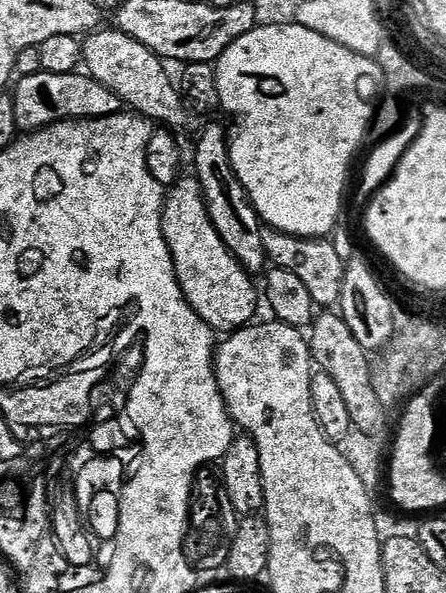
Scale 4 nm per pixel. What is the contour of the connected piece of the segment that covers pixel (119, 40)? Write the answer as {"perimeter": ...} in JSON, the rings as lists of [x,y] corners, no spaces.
{"perimeter":[[[117,27],[99,28],[85,38],[82,46],[84,69],[89,76],[96,78],[108,91],[122,100],[123,106],[149,119],[151,122],[163,121],[166,127],[182,125],[186,121],[187,106],[179,86],[166,74],[167,66],[163,58],[155,55],[142,41],[122,33]]]}

